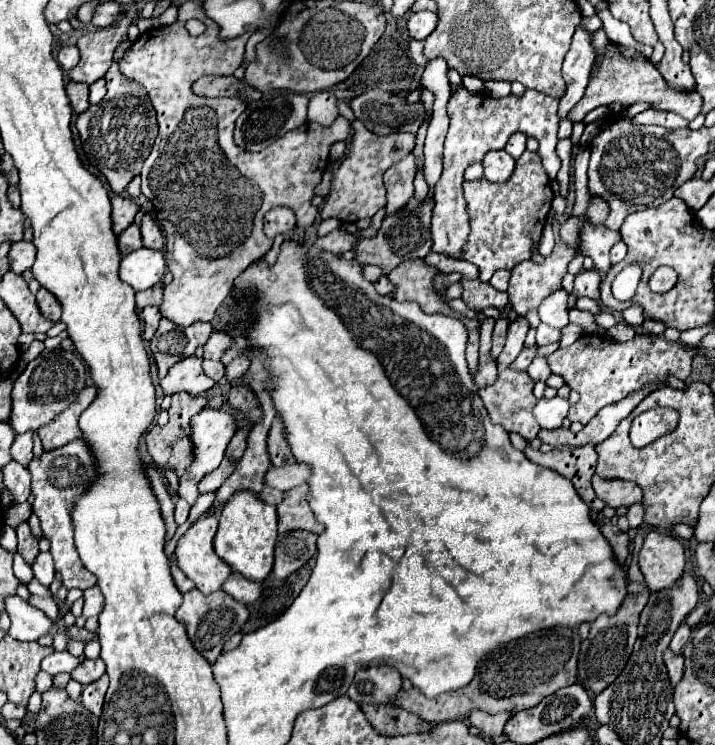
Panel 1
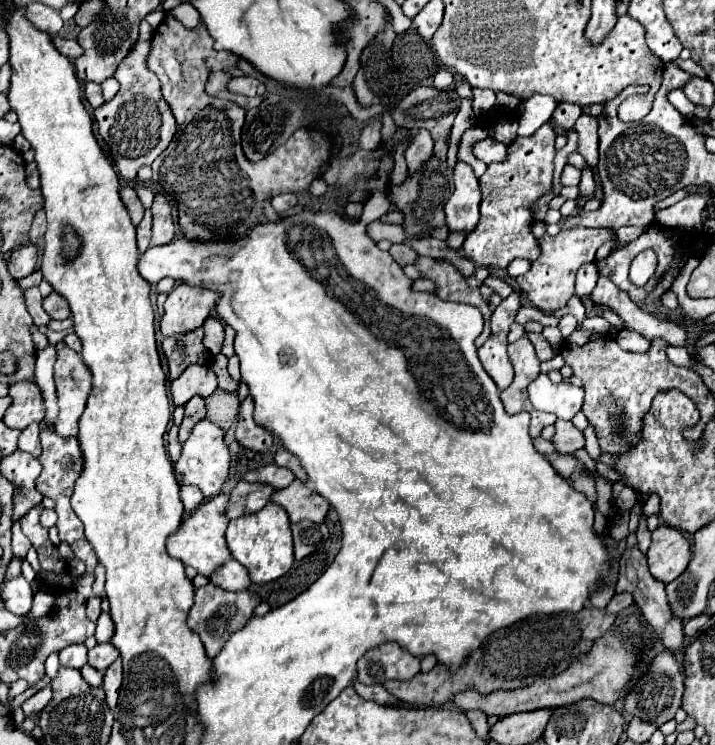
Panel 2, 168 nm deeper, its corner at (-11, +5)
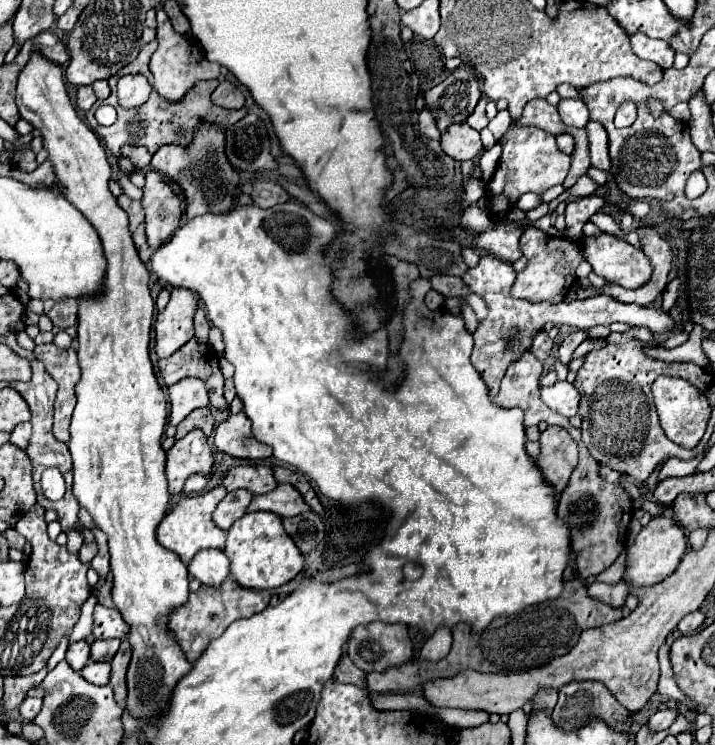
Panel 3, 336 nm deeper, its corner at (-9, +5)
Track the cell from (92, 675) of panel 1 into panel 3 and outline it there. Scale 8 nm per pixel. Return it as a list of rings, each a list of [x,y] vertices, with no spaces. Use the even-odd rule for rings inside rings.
[[[106,639],[106,641],[94,641],[90,645],[90,657],[92,661],[110,661],[114,653],[120,647],[120,639]]]

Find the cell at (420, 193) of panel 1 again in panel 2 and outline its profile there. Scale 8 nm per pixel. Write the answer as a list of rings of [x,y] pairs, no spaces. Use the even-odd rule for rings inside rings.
[[[418,87],[412,93],[408,93],[408,97],[404,97],[404,101],[400,101],[400,105],[392,111],[392,119],[396,121],[396,125],[416,131],[416,129],[428,129],[432,133],[434,139],[434,153],[444,159],[446,151],[448,151],[448,135],[450,129],[454,125],[454,117],[460,111],[460,101],[458,101],[458,93],[454,89],[436,89],[436,87]],[[444,123],[444,129],[442,129]]]

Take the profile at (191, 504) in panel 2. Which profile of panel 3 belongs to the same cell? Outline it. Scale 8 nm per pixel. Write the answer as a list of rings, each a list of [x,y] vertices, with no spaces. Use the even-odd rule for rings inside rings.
[[[192,475],[192,477],[188,477],[188,481],[186,481],[186,485],[184,485],[184,493],[186,493],[186,495],[200,493],[200,491],[206,487],[206,483],[208,483],[208,479],[206,479],[204,475]]]

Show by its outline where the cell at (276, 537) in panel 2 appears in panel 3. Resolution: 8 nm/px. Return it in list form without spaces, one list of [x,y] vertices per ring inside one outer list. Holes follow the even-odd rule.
[[[270,511],[246,513],[228,529],[224,553],[232,561],[232,577],[248,589],[274,589],[294,579],[304,567],[304,555],[282,527],[282,517]]]

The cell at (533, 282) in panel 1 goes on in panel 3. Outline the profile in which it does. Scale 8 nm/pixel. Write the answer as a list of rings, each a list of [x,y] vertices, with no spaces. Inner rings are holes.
[[[526,227],[524,235],[520,237],[520,247],[524,257],[528,259],[528,267],[518,273],[514,285],[512,285],[512,295],[518,299],[528,299],[528,301],[550,301],[550,303],[560,303],[566,293],[572,289],[576,283],[576,267],[584,261],[582,257],[582,245],[578,239],[566,239],[566,237],[548,237],[544,231],[536,227]]]

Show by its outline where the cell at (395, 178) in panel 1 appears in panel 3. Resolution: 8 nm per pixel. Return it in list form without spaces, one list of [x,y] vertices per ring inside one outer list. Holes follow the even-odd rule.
[[[426,109],[420,113],[420,133],[426,135],[428,139],[440,139],[440,131],[436,127],[436,121]]]

